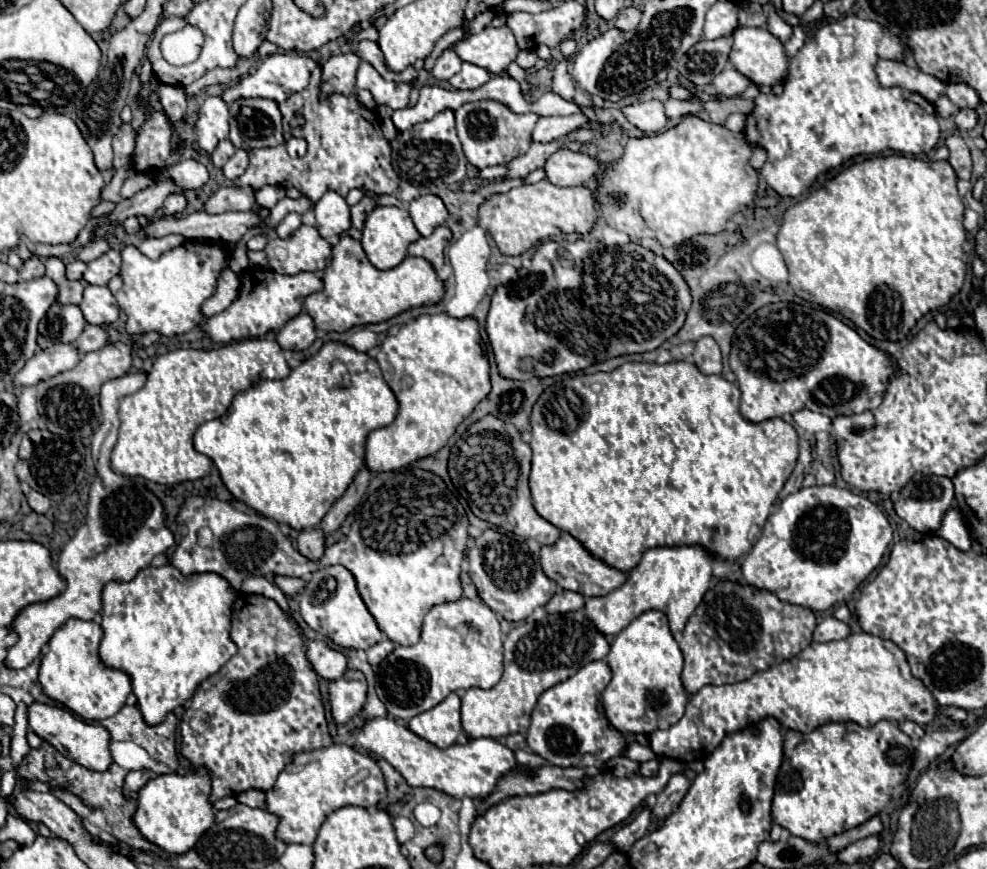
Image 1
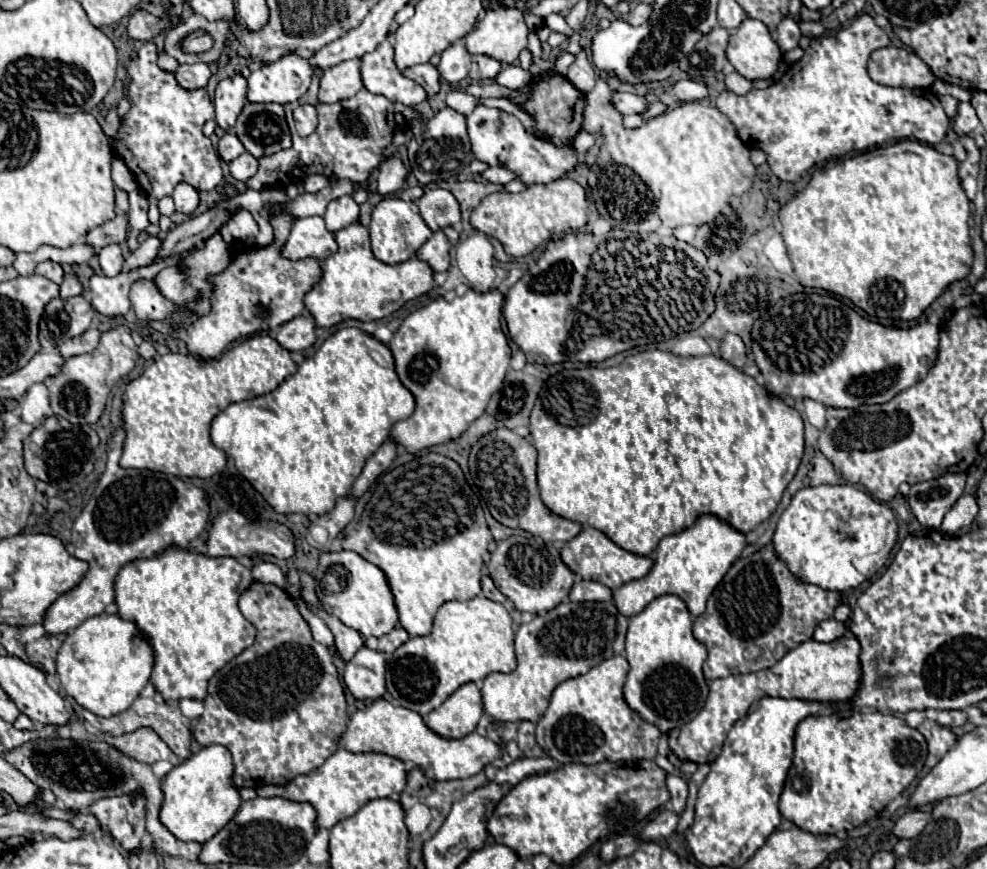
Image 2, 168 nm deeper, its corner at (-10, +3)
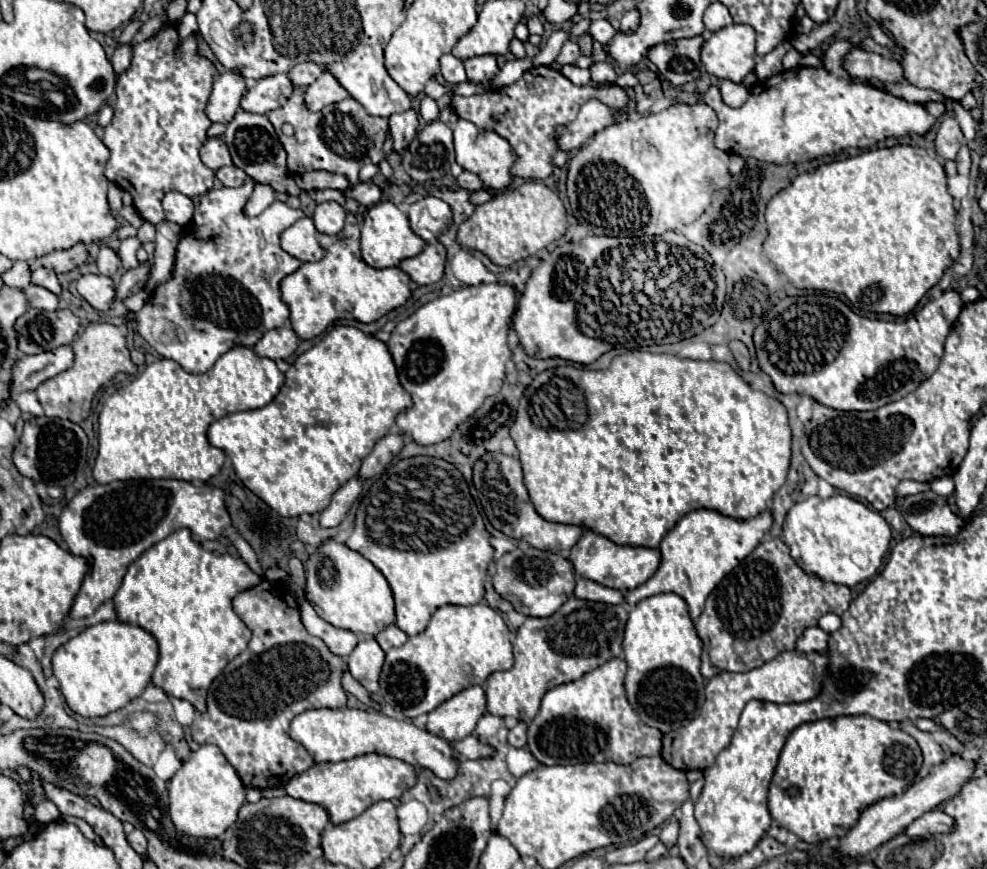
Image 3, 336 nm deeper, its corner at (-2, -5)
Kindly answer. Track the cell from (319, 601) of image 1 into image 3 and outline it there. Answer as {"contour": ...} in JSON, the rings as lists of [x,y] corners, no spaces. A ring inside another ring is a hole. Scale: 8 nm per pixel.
{"contour":[[[335,539],[323,541],[317,551],[309,555],[305,571],[307,599],[327,623],[365,635],[377,635],[377,631],[395,623],[395,603],[387,579],[371,561],[345,543]]]}

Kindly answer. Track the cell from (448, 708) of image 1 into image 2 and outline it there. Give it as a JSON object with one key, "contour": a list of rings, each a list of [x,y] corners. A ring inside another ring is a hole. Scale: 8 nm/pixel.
{"contour":[[[465,683],[441,707],[425,715],[425,723],[445,739],[461,739],[475,731],[481,715],[479,687],[475,683]]]}

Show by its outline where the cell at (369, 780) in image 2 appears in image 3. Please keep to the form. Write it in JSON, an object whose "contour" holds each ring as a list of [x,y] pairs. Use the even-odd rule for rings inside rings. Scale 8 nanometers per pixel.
{"contour":[[[369,753],[353,757],[349,761],[313,765],[311,769],[295,775],[285,785],[285,791],[291,797],[323,805],[329,811],[331,823],[337,825],[361,815],[369,805],[377,801],[399,799],[407,789],[415,787],[415,783],[417,783],[417,771],[413,765],[387,755]]]}

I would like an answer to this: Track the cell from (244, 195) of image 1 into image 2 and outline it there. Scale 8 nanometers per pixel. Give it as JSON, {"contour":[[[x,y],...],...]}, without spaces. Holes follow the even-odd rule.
{"contour":[[[211,207],[201,215],[193,217],[191,221],[177,225],[165,235],[159,257],[169,257],[207,241],[211,235],[215,235],[215,231],[219,231],[231,219],[231,215],[233,213],[229,209]]]}

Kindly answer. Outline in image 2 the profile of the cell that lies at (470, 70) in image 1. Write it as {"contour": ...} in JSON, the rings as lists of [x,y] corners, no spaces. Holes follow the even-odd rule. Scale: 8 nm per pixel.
{"contour":[[[475,55],[469,77],[473,81],[483,81],[483,79],[497,77],[499,71],[501,71],[501,63],[497,63],[495,59],[489,59],[487,55]]]}

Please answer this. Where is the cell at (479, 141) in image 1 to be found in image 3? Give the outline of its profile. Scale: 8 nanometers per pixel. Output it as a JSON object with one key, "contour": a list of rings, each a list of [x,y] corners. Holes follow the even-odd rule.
{"contour":[[[459,119],[453,125],[453,135],[455,135],[457,163],[465,171],[475,173],[485,183],[485,187],[491,187],[495,191],[507,189],[511,185],[509,167],[513,165],[513,149],[509,147],[509,143],[505,143],[505,139],[501,139],[501,135],[497,135],[495,131],[481,131],[477,125],[465,119]]]}

